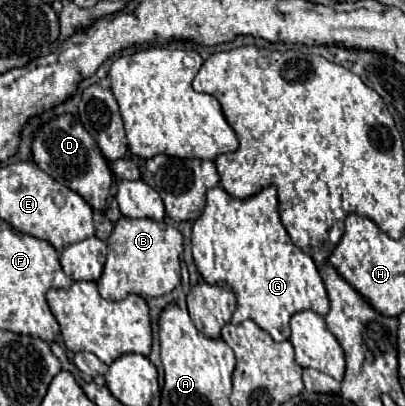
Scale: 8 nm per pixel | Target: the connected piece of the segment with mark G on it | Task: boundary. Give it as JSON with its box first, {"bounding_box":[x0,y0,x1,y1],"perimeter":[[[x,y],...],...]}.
{"bounding_box":[192,186,330,342],"perimeter":[[[222,186],[208,190],[208,202],[202,216],[192,226],[192,254],[198,272],[208,284],[228,284],[228,288],[236,294],[238,306],[232,314],[232,324],[242,324],[244,320],[254,320],[262,330],[266,330],[276,342],[284,342],[290,338],[290,318],[302,310],[314,310],[320,316],[326,316],[330,310],[328,294],[320,272],[314,260],[304,254],[298,246],[292,244],[286,228],[280,222],[278,212],[278,196],[276,188],[268,186],[262,192],[238,200],[230,196]]]}

